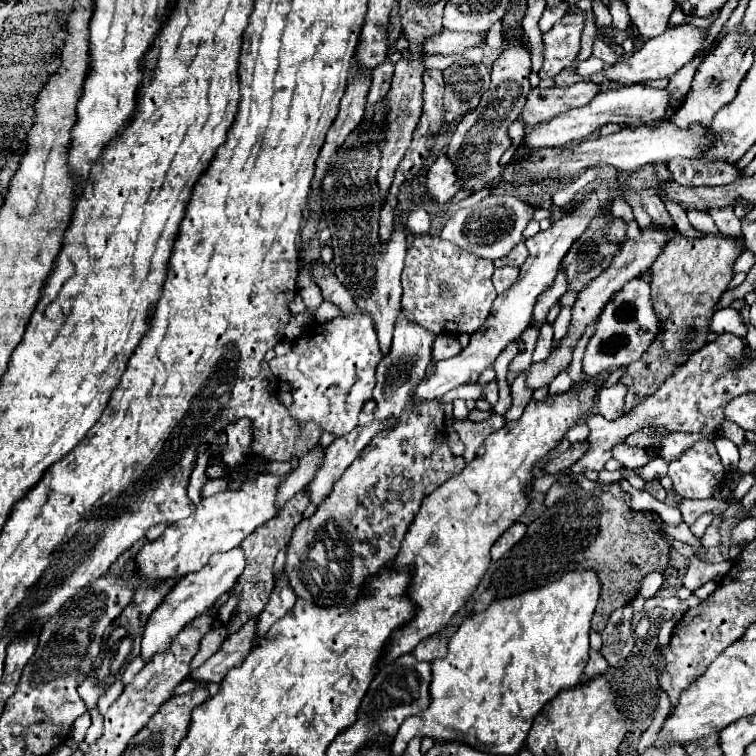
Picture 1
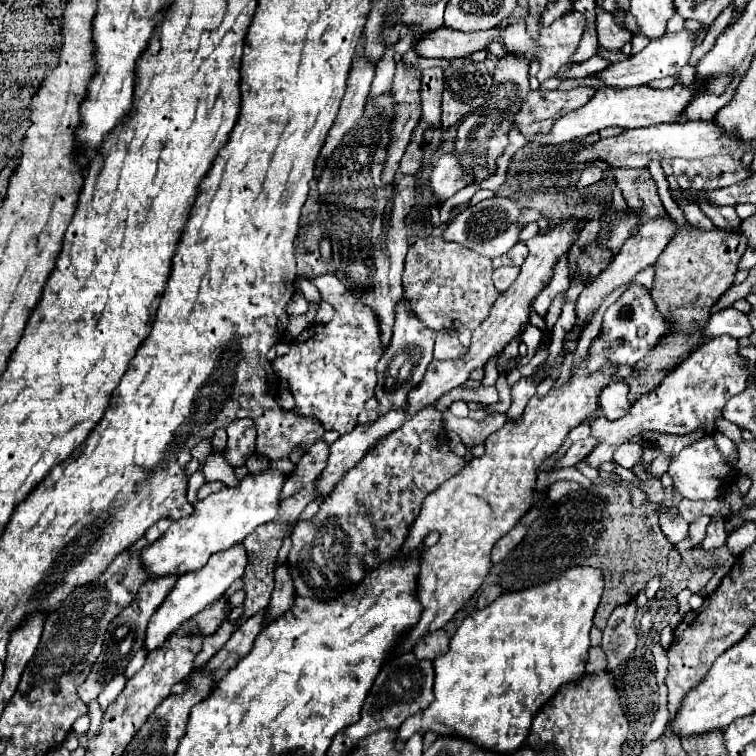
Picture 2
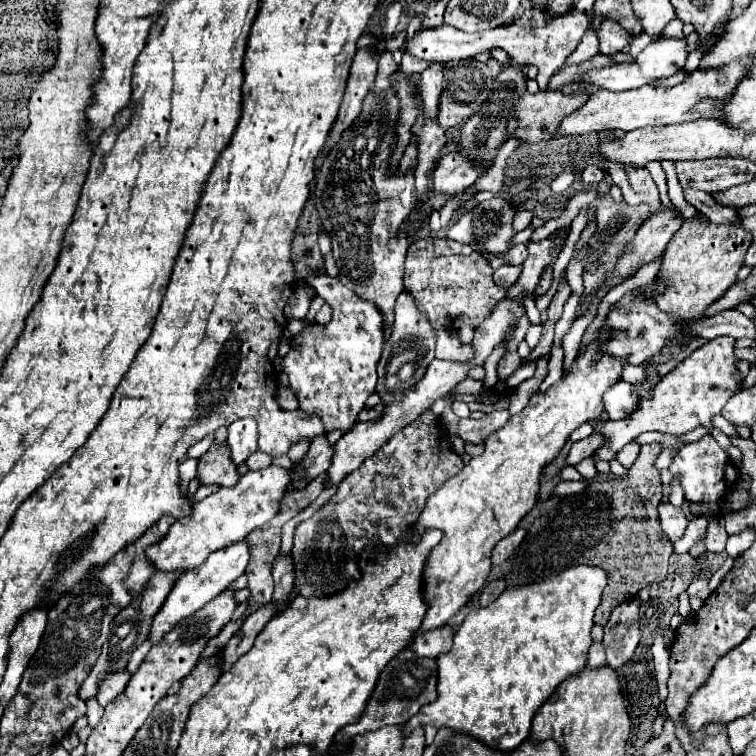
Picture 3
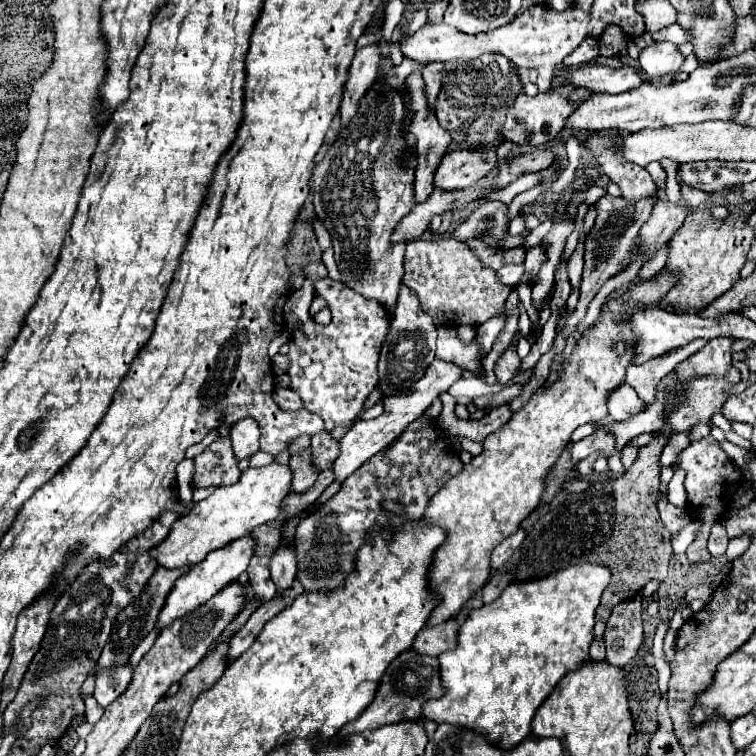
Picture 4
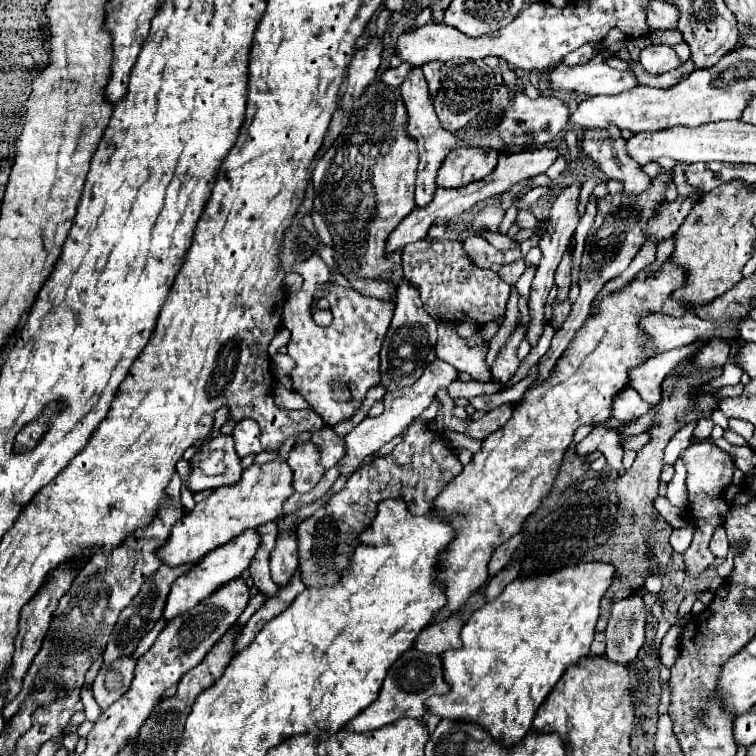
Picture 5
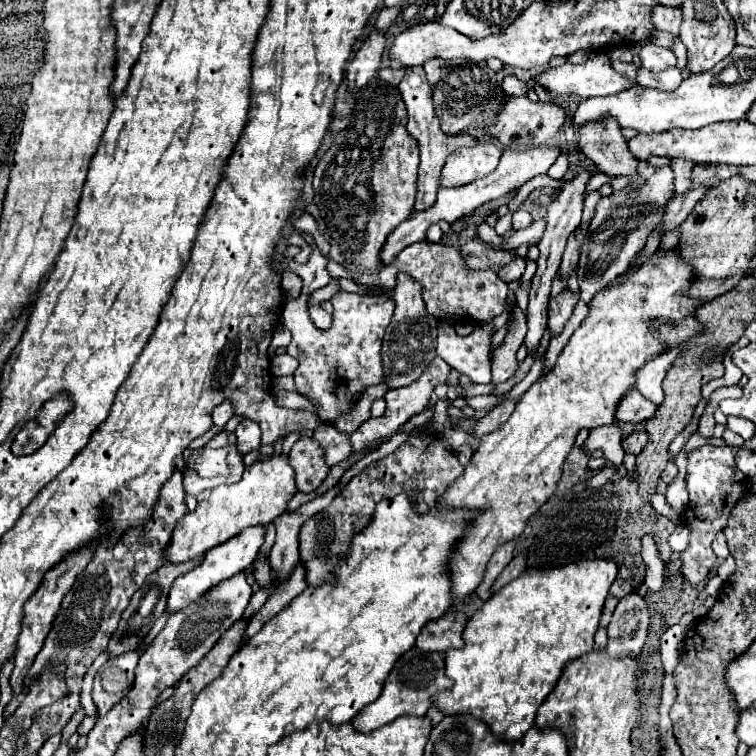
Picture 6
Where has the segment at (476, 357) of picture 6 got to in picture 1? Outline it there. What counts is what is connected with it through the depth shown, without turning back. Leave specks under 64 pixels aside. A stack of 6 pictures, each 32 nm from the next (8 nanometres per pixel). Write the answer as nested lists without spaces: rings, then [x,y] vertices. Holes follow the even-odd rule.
[[[438,334],[436,342],[434,342],[432,358],[438,362],[438,360],[446,360],[450,356],[458,356],[460,352],[462,352],[462,346],[460,346],[456,334]]]

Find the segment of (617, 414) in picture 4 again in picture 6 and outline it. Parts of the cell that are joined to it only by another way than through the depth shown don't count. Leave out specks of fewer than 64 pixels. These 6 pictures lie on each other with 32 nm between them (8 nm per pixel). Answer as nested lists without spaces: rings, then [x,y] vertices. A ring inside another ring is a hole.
[[[632,390],[624,402],[620,402],[620,410],[616,410],[616,420],[624,424],[640,424],[654,418],[658,404],[646,400],[638,390]]]

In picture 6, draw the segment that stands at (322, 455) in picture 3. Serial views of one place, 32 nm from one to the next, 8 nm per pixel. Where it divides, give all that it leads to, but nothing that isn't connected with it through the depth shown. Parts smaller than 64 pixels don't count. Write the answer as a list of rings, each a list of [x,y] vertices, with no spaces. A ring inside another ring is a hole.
[[[322,422],[322,426],[318,426],[314,430],[314,438],[316,438],[316,442],[320,442],[324,446],[328,466],[336,466],[338,462],[346,460],[352,454],[350,436],[346,432],[340,432],[334,424]]]

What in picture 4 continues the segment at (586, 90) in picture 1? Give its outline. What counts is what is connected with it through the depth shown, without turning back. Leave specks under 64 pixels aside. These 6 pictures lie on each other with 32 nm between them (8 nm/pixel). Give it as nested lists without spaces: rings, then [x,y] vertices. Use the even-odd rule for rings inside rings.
[[[520,94],[508,110],[506,122],[502,126],[502,136],[506,142],[512,142],[512,144],[530,144],[530,146],[546,144],[558,136],[558,132],[564,128],[566,118],[572,112],[574,112],[574,106],[558,94],[538,94],[534,98]]]

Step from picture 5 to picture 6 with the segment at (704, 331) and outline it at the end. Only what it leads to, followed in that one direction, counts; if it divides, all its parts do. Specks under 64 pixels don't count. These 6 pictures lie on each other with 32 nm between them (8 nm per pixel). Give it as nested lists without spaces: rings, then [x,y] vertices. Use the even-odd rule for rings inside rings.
[[[684,318],[684,322],[656,326],[656,330],[660,330],[660,338],[664,338],[664,342],[668,342],[668,346],[674,348],[686,342],[688,336],[696,334],[696,330],[700,330],[700,322],[696,318]]]

